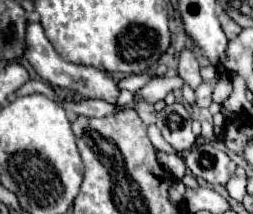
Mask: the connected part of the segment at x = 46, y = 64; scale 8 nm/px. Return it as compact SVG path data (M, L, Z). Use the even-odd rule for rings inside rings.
M28 22L26 24L26 48L24 48L24 58L32 64L32 68L42 76L42 80L50 82L52 86L58 88L66 88L72 94L76 94L82 100L104 100L108 104L116 104L116 98L120 96L120 88L118 88L118 80L108 74L106 70L98 70L98 68L90 68L90 66L80 66L80 64L72 64L66 62L64 58L58 56L58 52L52 48L50 40L44 36L44 30L40 26L40 22Z

